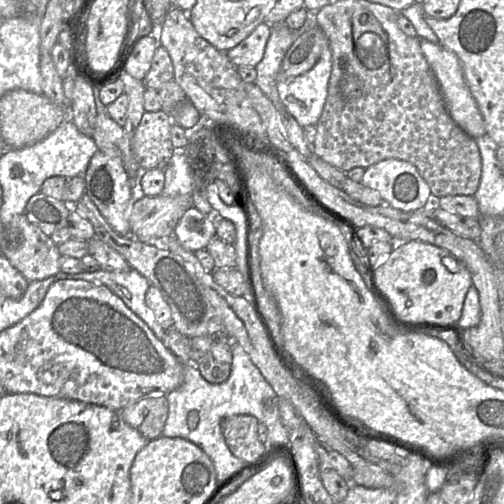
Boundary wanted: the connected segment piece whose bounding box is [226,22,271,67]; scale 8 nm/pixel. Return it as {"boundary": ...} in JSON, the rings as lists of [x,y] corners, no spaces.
{"boundary":[[[259,24],[247,38],[226,52],[227,57],[235,66],[255,67],[263,58],[270,34],[268,24]]]}

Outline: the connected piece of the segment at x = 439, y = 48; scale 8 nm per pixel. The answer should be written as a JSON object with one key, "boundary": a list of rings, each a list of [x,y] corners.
{"boundary":[[[420,38],[420,41],[421,50],[439,82],[442,96],[451,118],[465,133],[474,139],[486,135],[484,118],[469,90],[457,55],[441,44],[434,44],[424,38]]]}

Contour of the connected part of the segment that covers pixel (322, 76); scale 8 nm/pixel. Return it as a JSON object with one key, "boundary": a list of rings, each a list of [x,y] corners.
{"boundary":[[[325,46],[320,59],[308,72],[277,82],[281,106],[303,128],[316,125],[324,108],[332,72],[331,49]]]}

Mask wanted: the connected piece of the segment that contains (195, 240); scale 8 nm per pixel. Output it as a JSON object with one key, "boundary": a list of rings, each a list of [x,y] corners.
{"boundary":[[[192,206],[178,221],[173,234],[191,252],[206,249],[209,241],[216,235],[216,221]]]}

